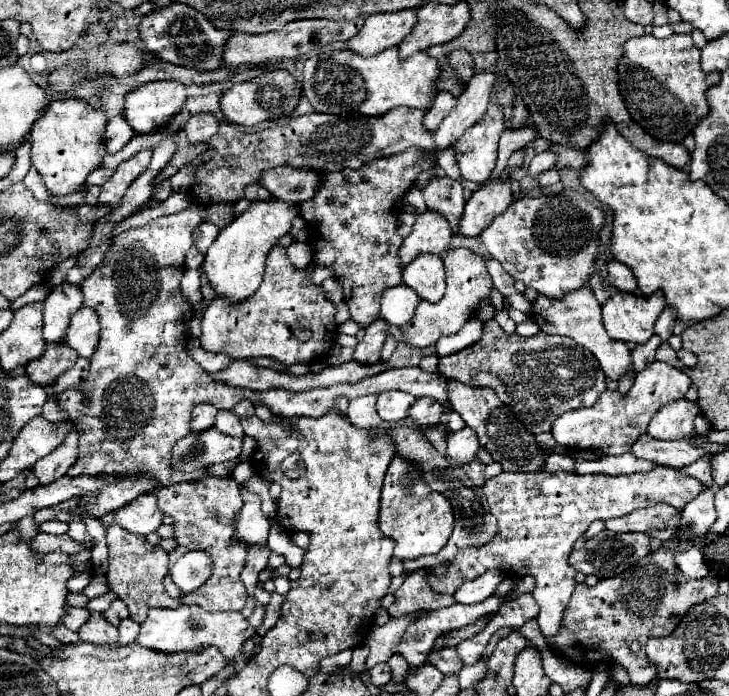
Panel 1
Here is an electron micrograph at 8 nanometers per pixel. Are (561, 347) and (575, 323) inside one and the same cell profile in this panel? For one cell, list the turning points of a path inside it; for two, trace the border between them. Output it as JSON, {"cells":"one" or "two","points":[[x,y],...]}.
{"cells":"two","points":[[541,331],[553,336],[572,338],[580,347],[592,352],[592,355],[599,361],[600,371],[603,371],[604,379],[606,379]]}

